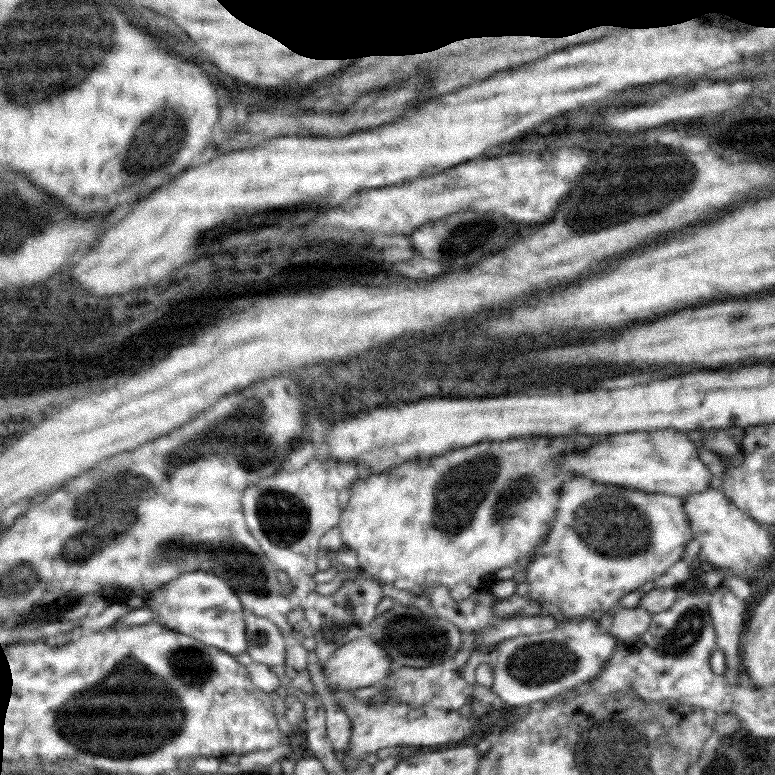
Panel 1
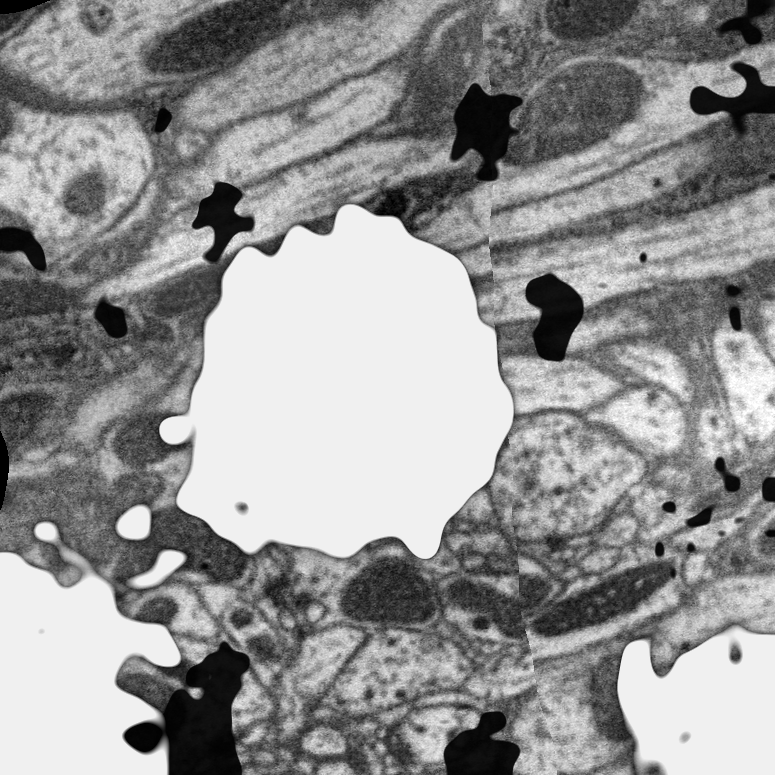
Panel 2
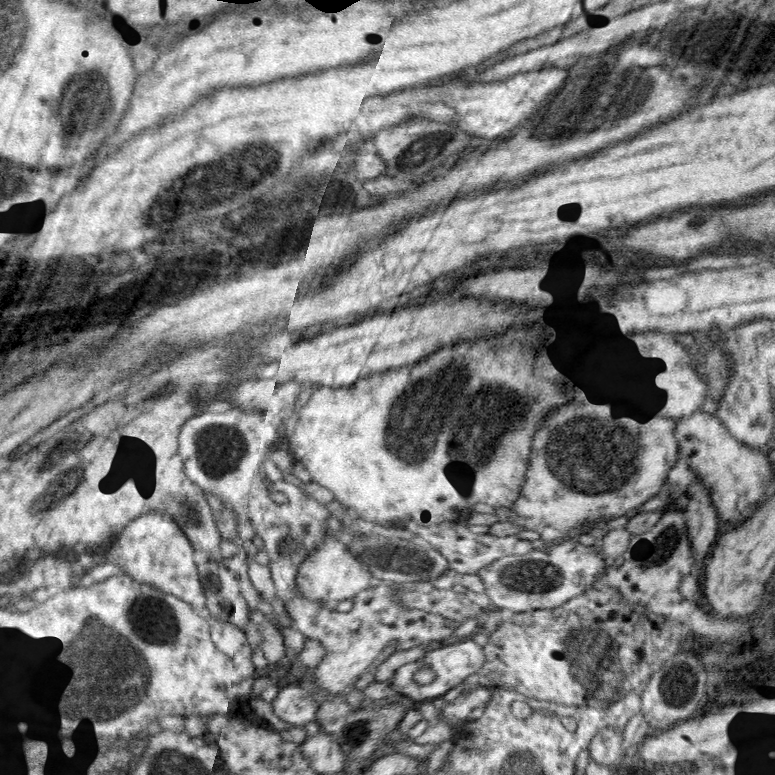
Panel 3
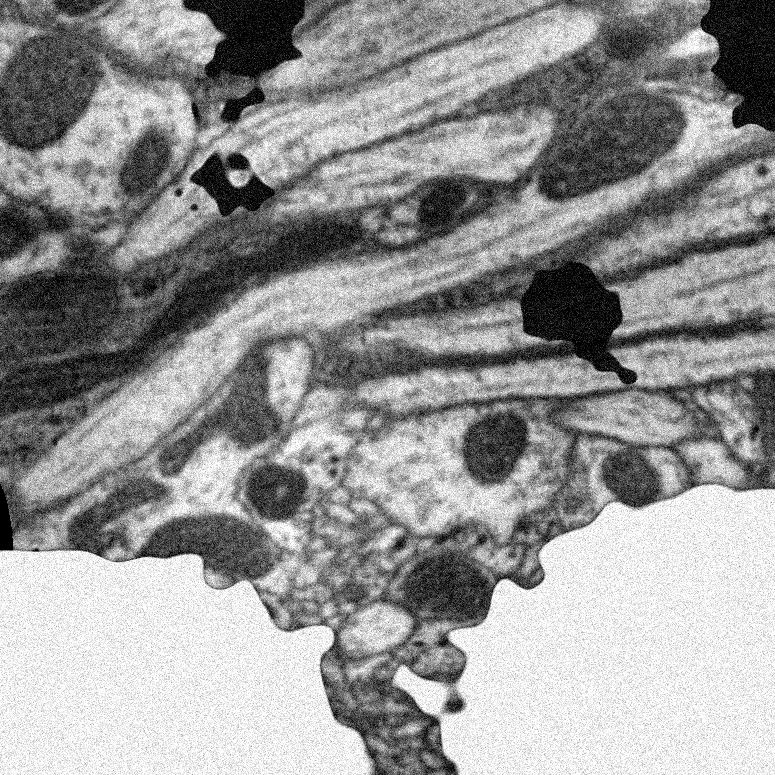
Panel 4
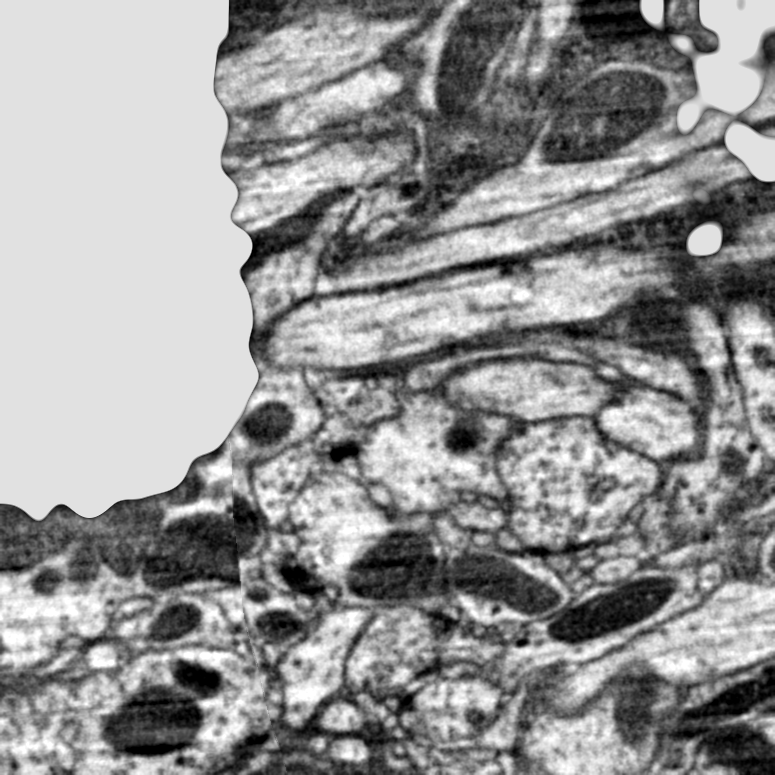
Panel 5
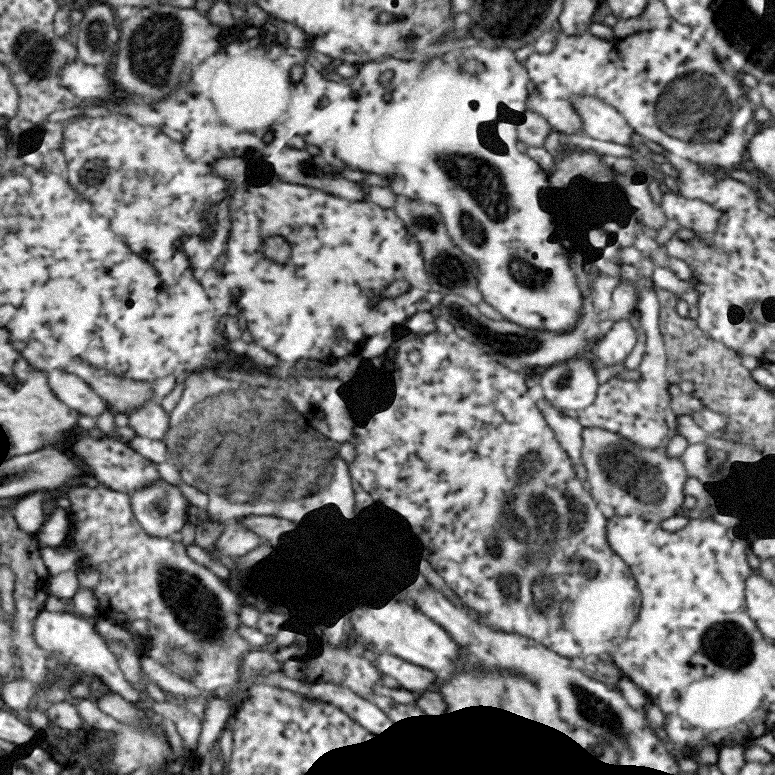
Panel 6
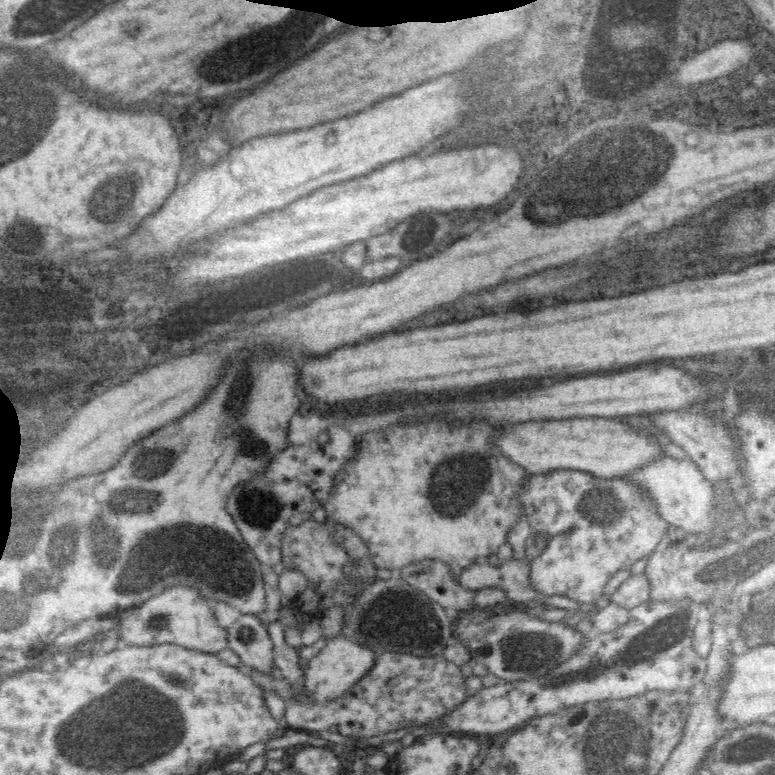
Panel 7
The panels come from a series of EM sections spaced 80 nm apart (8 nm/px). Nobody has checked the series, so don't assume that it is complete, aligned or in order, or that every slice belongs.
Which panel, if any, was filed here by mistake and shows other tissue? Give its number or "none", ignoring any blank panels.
6

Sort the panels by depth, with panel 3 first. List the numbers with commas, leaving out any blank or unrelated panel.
3, 1, 4, 7, 2, 5

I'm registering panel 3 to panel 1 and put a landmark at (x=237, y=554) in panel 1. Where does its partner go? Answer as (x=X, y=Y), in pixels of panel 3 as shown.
(x=176, y=494)

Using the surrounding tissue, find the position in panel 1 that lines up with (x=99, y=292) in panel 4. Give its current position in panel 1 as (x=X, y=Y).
(x=76, y=303)

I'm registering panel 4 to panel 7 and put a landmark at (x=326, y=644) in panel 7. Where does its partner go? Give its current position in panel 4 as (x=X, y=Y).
(x=351, y=617)

